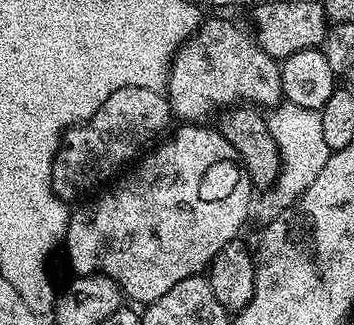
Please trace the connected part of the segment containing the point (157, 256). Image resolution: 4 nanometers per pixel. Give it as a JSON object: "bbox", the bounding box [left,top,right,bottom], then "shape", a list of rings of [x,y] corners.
{"bbox":[64,125,256,305],"shape":[[[182,125],[167,143],[143,154],[117,182],[110,185],[115,187],[107,186],[98,193],[103,195],[95,194],[91,203],[71,214],[64,248],[79,276],[101,272],[115,280],[127,300],[135,299],[130,301],[149,305],[164,297],[176,281],[205,272],[216,253],[241,236],[238,234],[246,218],[252,215],[250,194],[255,194],[256,188],[250,182],[238,151],[226,140],[225,134],[206,126],[210,125]]]}

